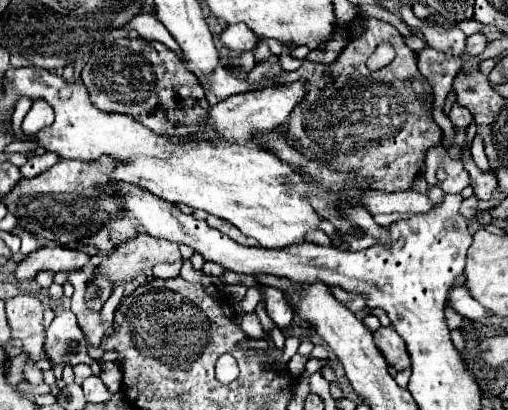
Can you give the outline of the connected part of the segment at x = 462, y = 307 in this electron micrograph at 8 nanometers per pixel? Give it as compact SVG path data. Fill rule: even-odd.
M457 287L449 293L449 301L447 301L449 307L453 307L459 315L463 315L465 319L469 321L475 321L475 323L481 323L481 325L489 325L489 313L485 311L485 307L481 307L481 303L477 303L467 287Z

